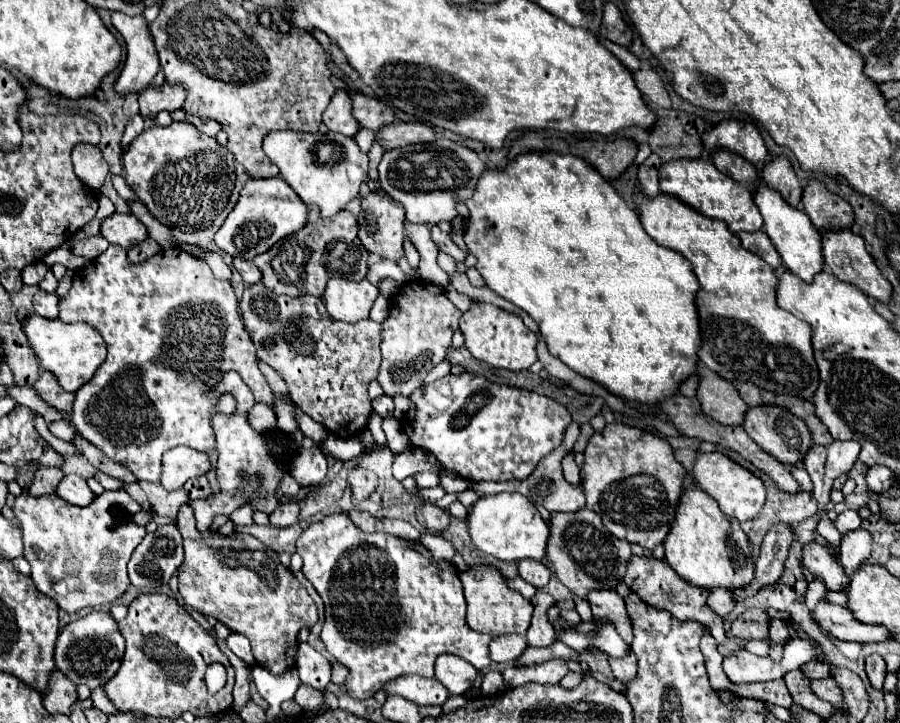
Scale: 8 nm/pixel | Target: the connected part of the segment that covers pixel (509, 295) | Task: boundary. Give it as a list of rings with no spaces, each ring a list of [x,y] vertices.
[[[559,153],[517,155],[517,159],[511,161],[503,171],[487,169],[485,175],[481,175],[479,179],[479,185],[473,197],[467,199],[465,205],[469,207],[471,217],[469,217],[463,237],[465,237],[469,251],[477,257],[477,269],[483,275],[483,279],[487,281],[487,287],[493,289],[497,295],[505,297],[507,301],[515,303],[517,307],[521,307],[523,311],[527,311],[533,317],[533,321],[539,325],[539,331],[543,333],[547,341],[549,353],[559,357],[569,369],[603,385],[609,393],[621,399],[637,401],[637,403],[651,405],[651,407],[675,395],[679,391],[679,385],[687,377],[695,375],[697,363],[699,363],[697,353],[699,353],[703,339],[701,339],[701,327],[699,327],[699,311],[695,303],[701,285],[697,283],[697,277],[693,275],[693,267],[683,255],[677,255],[675,251],[669,251],[653,243],[653,239],[649,239],[649,235],[645,233],[641,225],[639,213],[629,209],[627,203],[617,195],[617,191],[605,179],[601,179],[601,175],[597,175],[597,171],[589,167],[589,163],[585,163],[579,157],[559,155]]]

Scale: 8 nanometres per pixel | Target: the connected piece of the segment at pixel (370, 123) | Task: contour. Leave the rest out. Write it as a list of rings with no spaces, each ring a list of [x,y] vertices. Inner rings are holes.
[[[353,91],[349,95],[353,99],[353,117],[359,121],[361,127],[379,131],[381,127],[393,123],[395,113],[383,103],[379,103],[377,99],[361,95],[361,93],[353,93]]]

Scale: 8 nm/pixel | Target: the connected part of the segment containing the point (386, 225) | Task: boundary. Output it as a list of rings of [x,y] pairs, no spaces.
[[[375,189],[361,201],[361,213],[357,215],[359,221],[359,239],[367,247],[369,253],[377,253],[379,257],[399,261],[403,257],[403,239],[405,239],[405,209],[393,197],[389,197],[383,189]]]

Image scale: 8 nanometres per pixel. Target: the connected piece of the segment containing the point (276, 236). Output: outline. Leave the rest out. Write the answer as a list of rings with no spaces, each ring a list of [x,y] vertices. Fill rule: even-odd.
[[[249,179],[241,191],[235,209],[229,213],[221,229],[215,233],[215,243],[229,255],[239,259],[253,259],[269,251],[279,239],[299,231],[307,223],[307,205],[297,193],[281,179]]]

